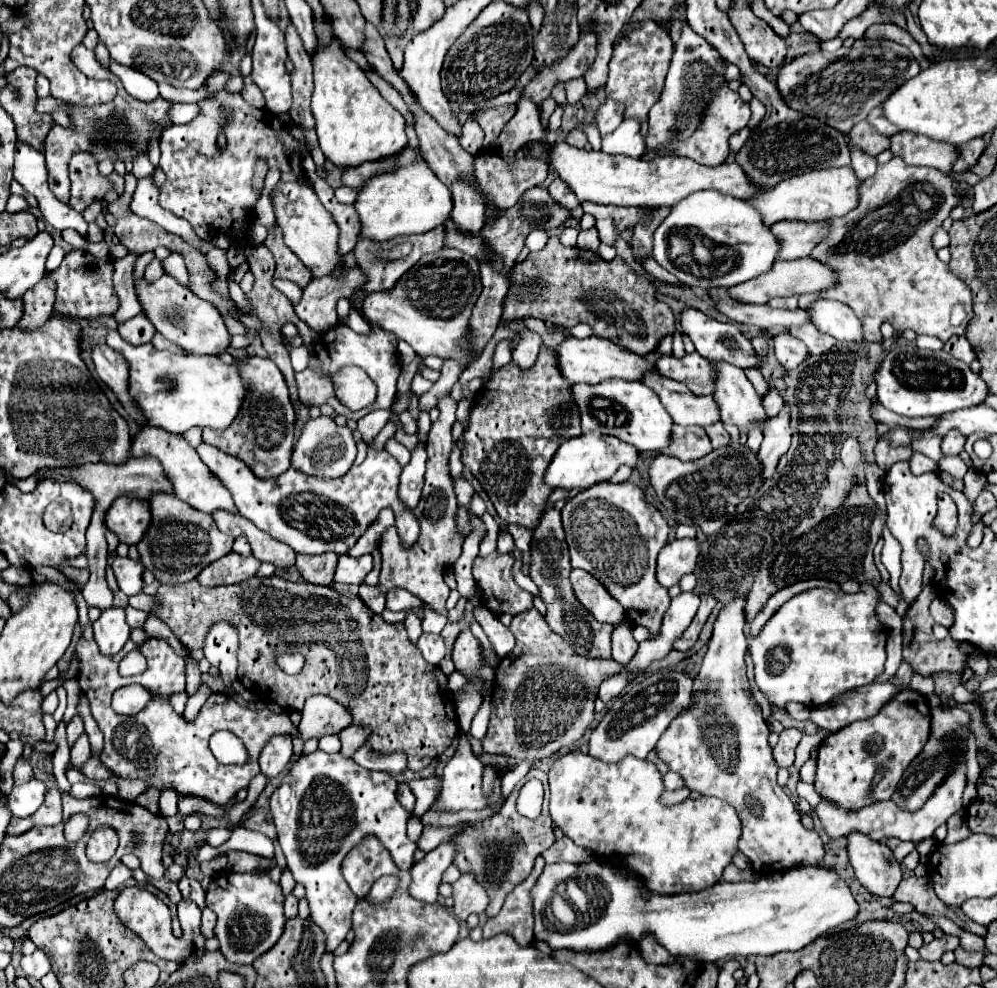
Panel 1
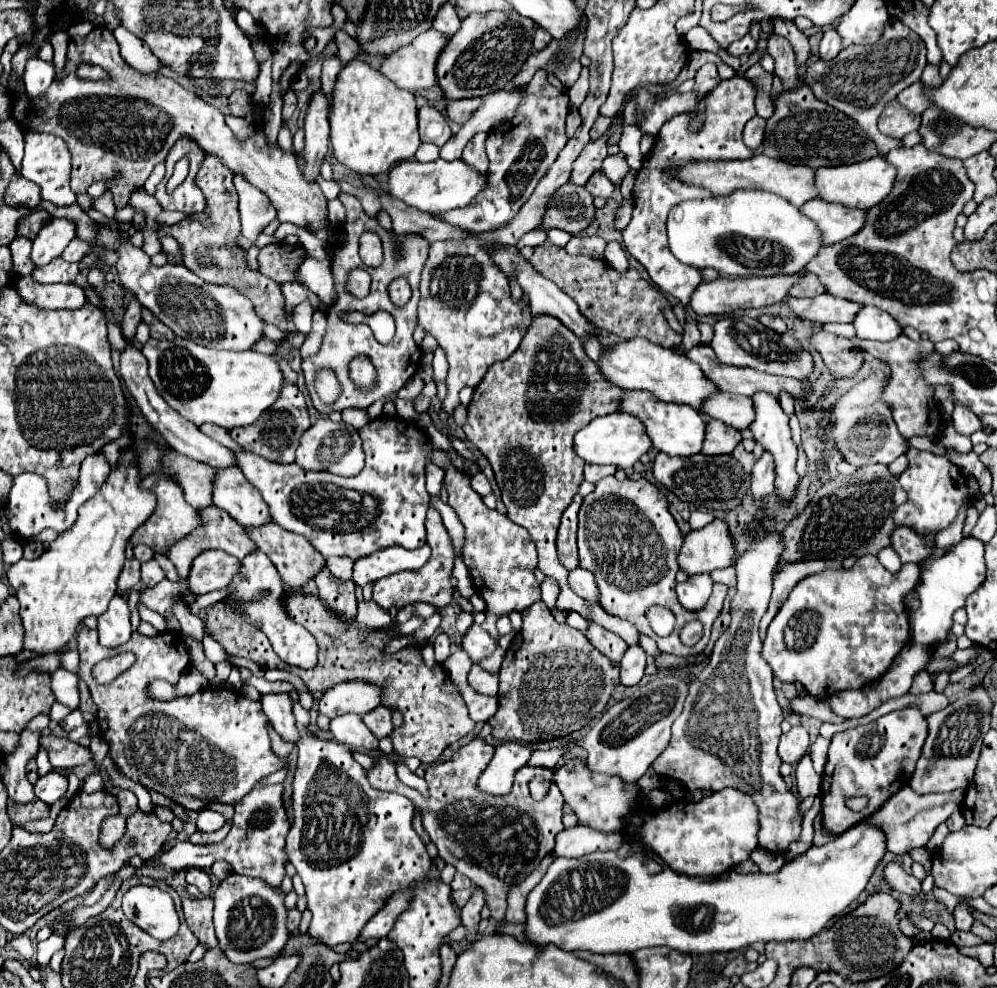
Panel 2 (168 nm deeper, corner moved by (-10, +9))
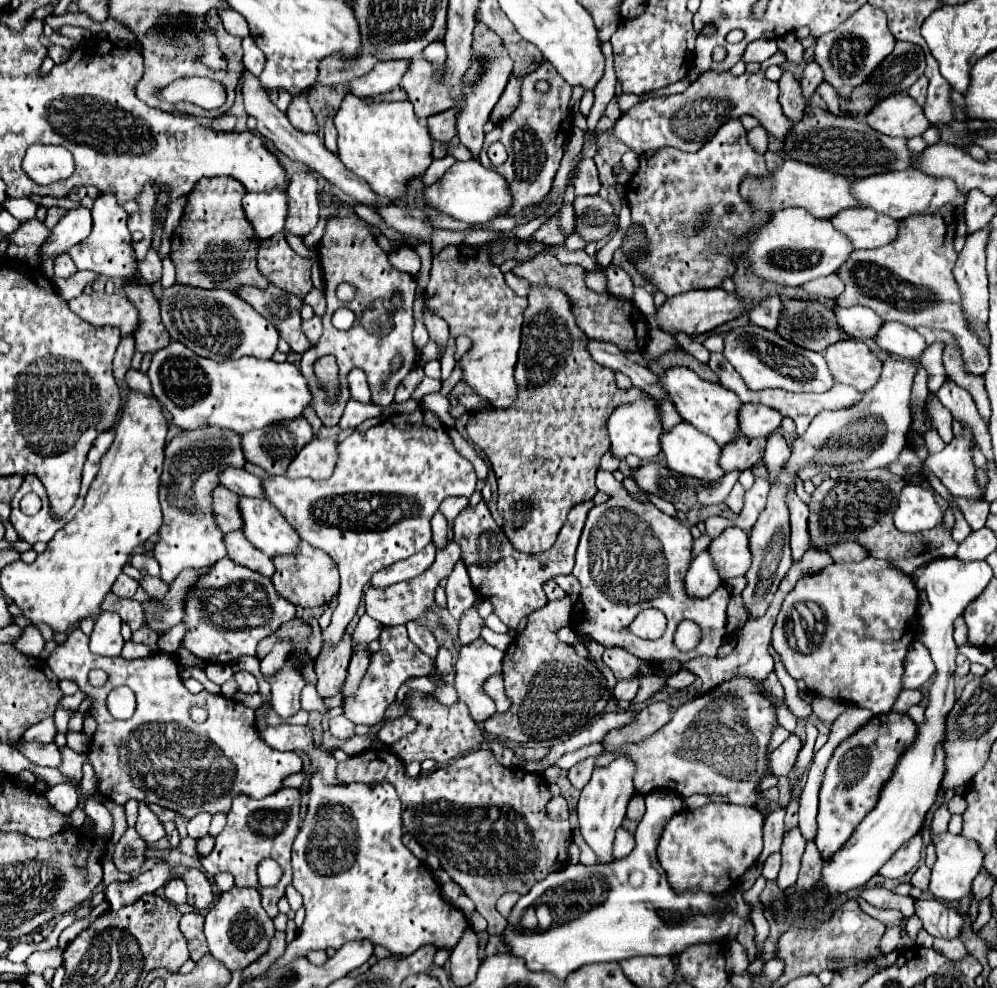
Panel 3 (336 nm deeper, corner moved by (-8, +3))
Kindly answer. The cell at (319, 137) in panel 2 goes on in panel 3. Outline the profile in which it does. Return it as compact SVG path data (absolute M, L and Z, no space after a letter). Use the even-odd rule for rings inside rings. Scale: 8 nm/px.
M297 172L287 186L285 232L305 238L319 220L317 180L313 172Z

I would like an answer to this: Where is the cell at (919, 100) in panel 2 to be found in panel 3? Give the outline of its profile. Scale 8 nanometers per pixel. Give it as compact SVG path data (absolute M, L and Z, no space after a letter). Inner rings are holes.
M921 76L911 88L909 88L909 94L923 106L925 104L925 96L927 96L927 84L929 84L929 80L925 78L925 76Z

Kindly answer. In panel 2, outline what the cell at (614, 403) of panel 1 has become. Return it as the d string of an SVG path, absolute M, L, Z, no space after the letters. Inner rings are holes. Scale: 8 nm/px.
M625 390L619 402L619 412L627 412L639 418L645 424L647 436L659 452L667 452L669 456L693 456L701 452L705 422L699 412L687 404L663 402L649 390Z

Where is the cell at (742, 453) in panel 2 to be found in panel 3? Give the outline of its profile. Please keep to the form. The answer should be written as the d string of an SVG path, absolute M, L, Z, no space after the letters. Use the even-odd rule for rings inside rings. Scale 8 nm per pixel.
M737 482L737 484L733 486L733 490L731 490L731 494L729 494L727 500L725 500L725 504L727 504L735 514L739 514L741 508L743 508L743 494L745 494L745 490L743 490L743 486Z

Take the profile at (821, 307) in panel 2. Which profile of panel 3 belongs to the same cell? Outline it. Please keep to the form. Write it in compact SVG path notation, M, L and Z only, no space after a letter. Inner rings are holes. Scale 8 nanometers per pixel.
M837 306L837 320L841 328L855 336L857 340L875 338L879 328L885 324L873 310L867 306L853 306L853 308L839 308Z

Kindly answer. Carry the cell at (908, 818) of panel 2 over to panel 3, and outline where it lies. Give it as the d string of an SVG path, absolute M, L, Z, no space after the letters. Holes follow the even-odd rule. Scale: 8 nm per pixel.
M917 834L917 838L913 838L905 846L901 846L901 850L897 850L895 856L891 856L881 866L881 870L877 874L883 876L883 878L893 878L893 880L909 874L919 864L921 850L923 850L923 842L921 842L921 836Z

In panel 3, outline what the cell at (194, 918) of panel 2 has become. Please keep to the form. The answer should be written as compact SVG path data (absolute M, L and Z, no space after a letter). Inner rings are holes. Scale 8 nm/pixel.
M197 912L183 914L181 916L181 932L187 940L189 954L195 962L209 952L207 950L207 940L205 940L205 934L203 934L203 916L201 914L197 914Z

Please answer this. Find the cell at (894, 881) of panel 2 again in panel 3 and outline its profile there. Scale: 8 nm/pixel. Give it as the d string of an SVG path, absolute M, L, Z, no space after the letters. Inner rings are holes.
M937 898L915 900L915 914L923 920L923 928L935 938L955 938L961 934L965 924L965 914L947 906Z

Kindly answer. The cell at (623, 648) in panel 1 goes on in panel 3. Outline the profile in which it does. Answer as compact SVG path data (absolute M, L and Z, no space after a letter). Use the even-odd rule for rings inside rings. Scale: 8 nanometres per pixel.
M631 678L629 682L617 682L615 686L615 698L617 700L633 700L639 688L639 678Z

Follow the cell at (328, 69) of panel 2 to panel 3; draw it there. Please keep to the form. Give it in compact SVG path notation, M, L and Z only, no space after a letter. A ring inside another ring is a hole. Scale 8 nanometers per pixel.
M333 118L327 120L327 124L323 126L323 140L327 150L331 150L333 154L337 154L337 130L333 126Z

